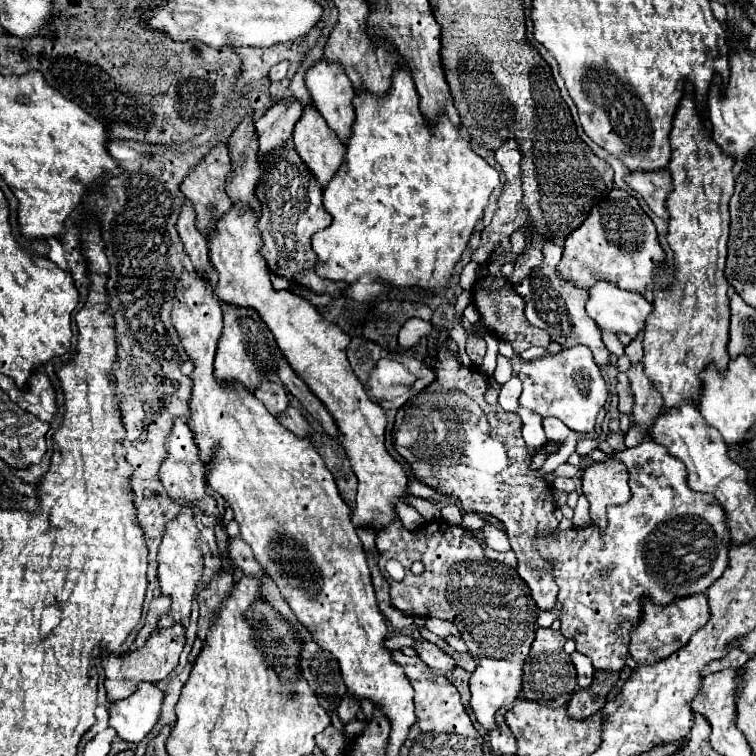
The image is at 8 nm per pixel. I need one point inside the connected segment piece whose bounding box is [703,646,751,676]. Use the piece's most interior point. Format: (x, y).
(736, 659)

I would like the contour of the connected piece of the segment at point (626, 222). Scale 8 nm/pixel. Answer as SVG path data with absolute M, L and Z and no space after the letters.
M613 188L601 204L591 208L591 214L587 214L577 230L567 234L559 274L585 290L595 280L611 280L623 290L645 294L647 284L653 282L653 270L663 258L665 252L657 242L655 226L637 204L637 198L627 190Z

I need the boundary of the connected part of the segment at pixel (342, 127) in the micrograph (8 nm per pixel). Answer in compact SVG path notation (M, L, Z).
M321 58L305 72L305 86L325 122L343 142L347 142L351 136L351 124L355 122L355 110L351 106L355 90L343 68Z

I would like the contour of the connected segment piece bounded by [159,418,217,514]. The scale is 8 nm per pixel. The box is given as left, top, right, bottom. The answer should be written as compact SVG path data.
M175 418L171 434L167 436L167 458L159 468L159 480L163 482L167 494L173 494L177 500L181 498L181 500L195 502L204 514L216 513L216 501L206 492L205 464L199 460L193 432L187 426L185 418Z

